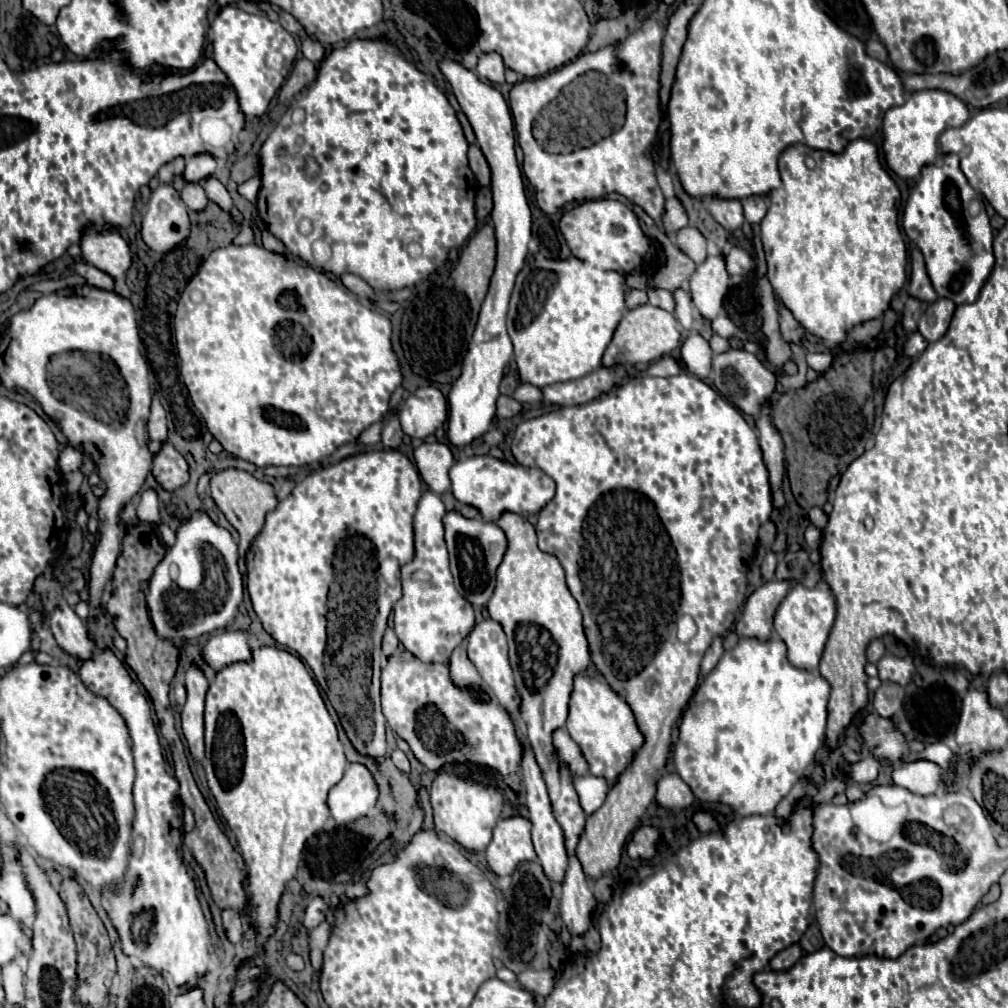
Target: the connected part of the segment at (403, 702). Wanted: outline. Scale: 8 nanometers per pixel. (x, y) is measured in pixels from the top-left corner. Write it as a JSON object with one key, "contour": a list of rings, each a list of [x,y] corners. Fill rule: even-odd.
{"contour":[[[398,651],[386,659],[386,665],[382,669],[382,711],[386,715],[386,721],[390,729],[404,739],[414,757],[430,771],[438,771],[442,765],[480,765],[482,769],[494,767],[508,787],[514,791],[520,791],[520,757],[522,757],[522,745],[520,737],[516,733],[514,721],[508,717],[508,711],[504,711],[496,701],[480,701],[472,689],[458,689],[450,681],[448,665],[442,663],[422,663],[408,651]]]}

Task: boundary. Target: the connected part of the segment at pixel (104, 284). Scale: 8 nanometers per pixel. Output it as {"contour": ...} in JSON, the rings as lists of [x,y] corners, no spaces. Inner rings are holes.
{"contour":[[[76,263],[76,273],[80,273],[80,275],[88,281],[88,285],[92,285],[92,287],[106,289],[106,291],[112,291],[112,289],[114,289],[114,279],[112,279],[108,273],[96,269],[94,265]]]}

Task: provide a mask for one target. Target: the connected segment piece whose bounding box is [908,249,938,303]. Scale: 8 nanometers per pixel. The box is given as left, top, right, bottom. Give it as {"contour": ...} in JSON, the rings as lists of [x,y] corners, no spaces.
{"contour":[[[914,249],[910,253],[910,265],[912,265],[912,273],[910,273],[910,283],[908,283],[908,293],[912,297],[916,297],[920,301],[928,301],[928,303],[938,299],[938,295],[930,283],[930,277],[926,273],[920,249]]]}

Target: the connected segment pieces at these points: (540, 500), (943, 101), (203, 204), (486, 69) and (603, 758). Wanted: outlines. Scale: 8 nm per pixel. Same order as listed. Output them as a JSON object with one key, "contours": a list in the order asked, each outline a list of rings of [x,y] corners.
{"contours":[[[[492,455],[466,457],[456,461],[450,469],[450,481],[454,497],[460,503],[480,509],[486,521],[496,521],[504,511],[536,515],[544,507],[544,501],[550,501],[552,493],[556,491],[554,481],[546,473],[540,473],[540,469],[524,469],[522,465],[510,465],[508,461],[494,459]]],[[[926,89],[912,93],[904,105],[892,107],[882,125],[882,149],[886,165],[902,179],[916,179],[922,173],[922,167],[934,165],[938,161],[938,137],[948,127],[960,127],[968,119],[966,105],[952,93]]],[[[186,183],[180,197],[186,203],[186,207],[192,211],[204,211],[210,203],[210,199],[206,197],[206,191],[200,183]]],[[[482,53],[478,57],[478,75],[490,83],[504,83],[504,63],[502,57],[496,53]]],[[[574,675],[566,729],[570,737],[580,745],[586,761],[590,763],[590,773],[606,777],[610,785],[628,767],[632,753],[644,743],[644,737],[636,729],[636,721],[626,701],[612,689],[608,689],[606,683],[596,681],[588,675]]]]}

